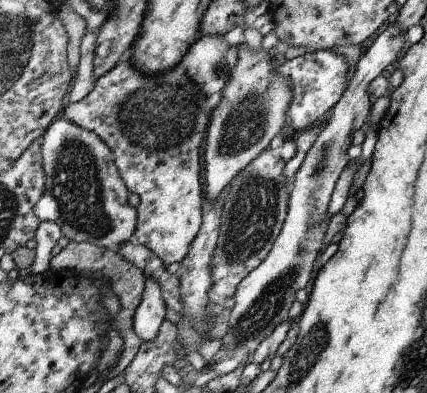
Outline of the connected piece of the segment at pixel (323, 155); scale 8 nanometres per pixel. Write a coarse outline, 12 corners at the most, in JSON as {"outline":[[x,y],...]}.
{"outline":[[392,22],[356,64],[290,184],[265,260],[237,287],[226,375],[289,320],[324,252],[335,184],[368,122],[368,86],[397,60]]}

